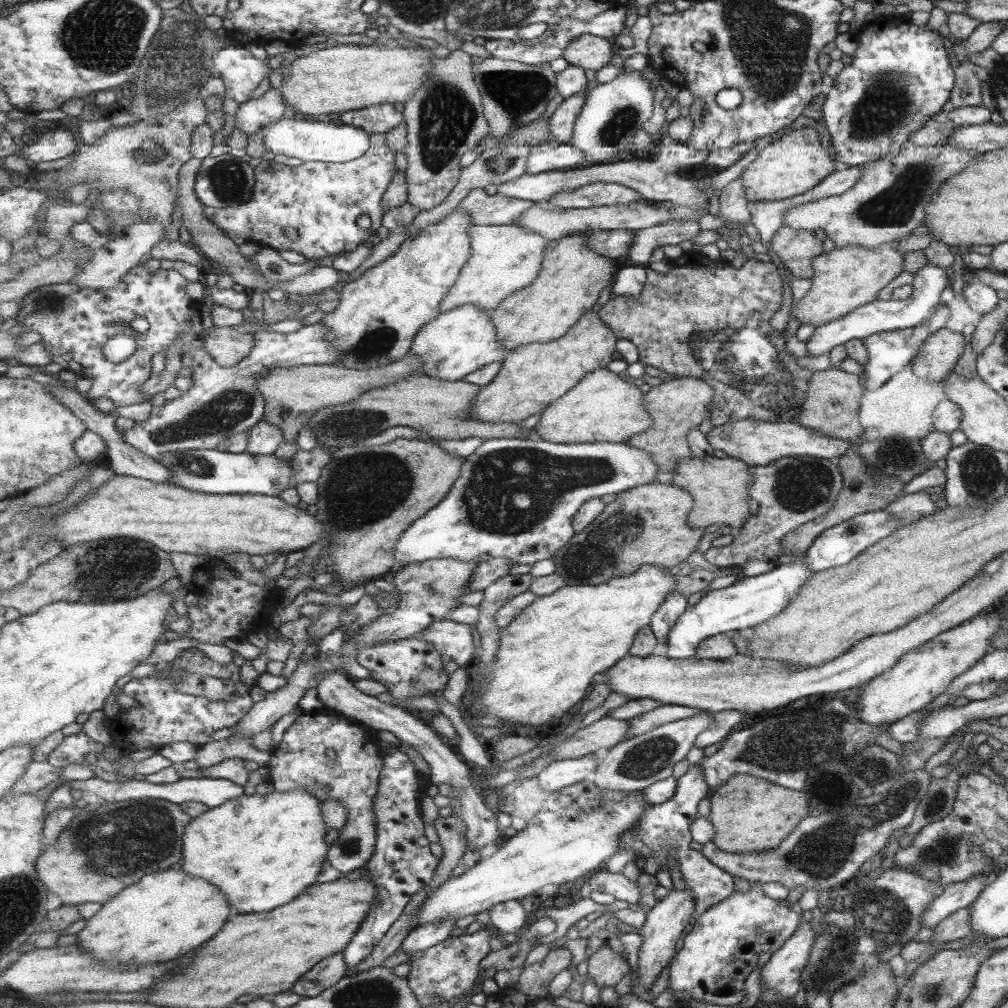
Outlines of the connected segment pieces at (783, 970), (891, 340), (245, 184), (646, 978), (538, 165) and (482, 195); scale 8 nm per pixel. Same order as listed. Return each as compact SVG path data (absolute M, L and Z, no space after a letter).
M801 911L800 926L796 931L784 942L784 946L777 949L770 959L766 962L761 970L761 988L768 988L776 992L778 998L787 998L790 1000L797 992L801 992L800 988L800 972L807 963L809 951L818 933L809 927L810 911Z
M938 303L929 315L919 326L908 329L893 330L889 332L878 332L862 339L862 344L867 351L867 363L861 365L864 373L860 376L861 382L865 378L863 387L865 390L874 389L888 382L893 375L896 375L902 368L909 367L916 358L917 353L924 346L924 340L934 332L944 328L949 318L949 310L946 304Z
M225 153L219 156L205 158L202 168L197 174L196 194L204 206L211 208L237 208L253 200L257 180L251 164L243 162L239 156Z
M689 887L684 890L675 890L673 888L648 912L647 923L643 928L638 929L643 938L639 950L639 982L641 986L649 989L657 980L659 974L663 972L663 968L669 962L671 964L672 960L677 956L683 932L685 932L687 926L690 926L689 920L697 917L696 906L697 901L694 898L694 892Z
M555 140L545 144L535 145L527 161L526 174L541 174L541 172L564 171L589 167L587 156L570 143L558 143Z
M483 188L472 190L467 199L459 205L472 217L477 226L515 225L515 221L528 210L535 209L535 202L517 200L507 196L489 196Z

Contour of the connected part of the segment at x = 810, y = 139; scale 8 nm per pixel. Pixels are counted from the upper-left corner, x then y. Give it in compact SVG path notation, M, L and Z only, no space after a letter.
M802 127L800 129L785 132L780 138L773 140L770 144L764 144L759 154L759 159L755 160L751 167L743 173L741 180L747 188L748 201L753 204L755 202L777 202L777 200L785 200L791 196L801 195L803 192L809 191L811 188L820 184L825 176L833 173L833 158L831 154L821 148L819 144L819 134L812 127Z

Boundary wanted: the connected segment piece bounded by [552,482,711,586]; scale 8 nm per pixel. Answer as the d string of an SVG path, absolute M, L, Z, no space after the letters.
M673 482L649 483L621 492L583 532L576 534L563 551L558 552L552 559L556 566L555 572L564 576L571 586L597 586L615 577L631 576L643 565L652 564L667 568L677 566L697 550L700 538L703 540L703 536L707 539L711 537L705 533L705 529L693 528L689 524L689 517L695 506L693 493Z

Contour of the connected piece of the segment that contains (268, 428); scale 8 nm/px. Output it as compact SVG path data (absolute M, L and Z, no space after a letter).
M265 419L249 429L249 432L250 443L246 453L253 454L253 456L259 456L259 454L263 456L275 455L277 449L285 441L284 432Z

